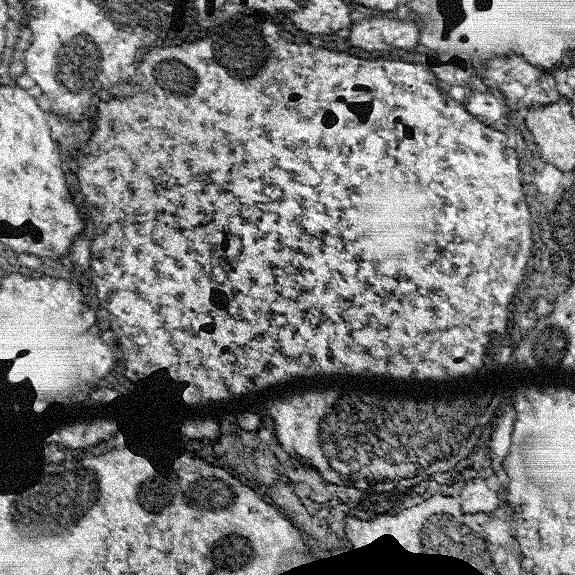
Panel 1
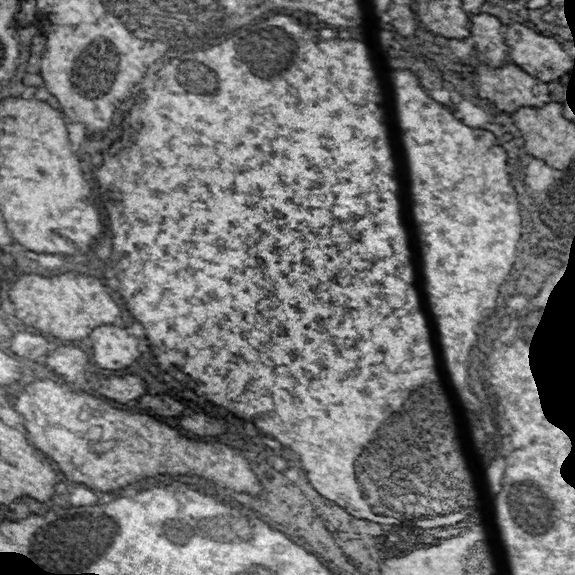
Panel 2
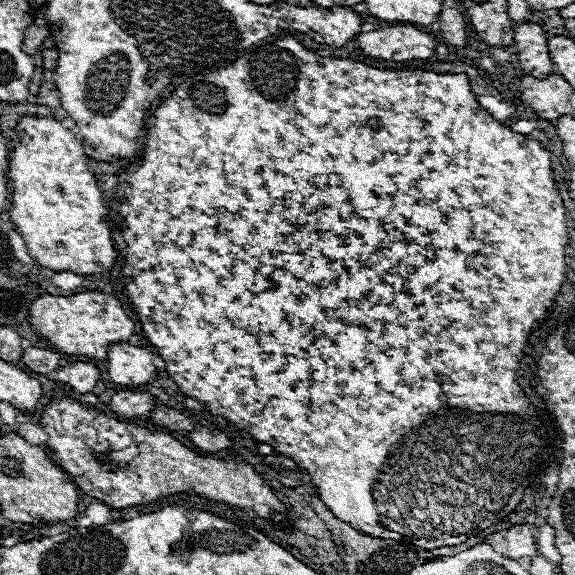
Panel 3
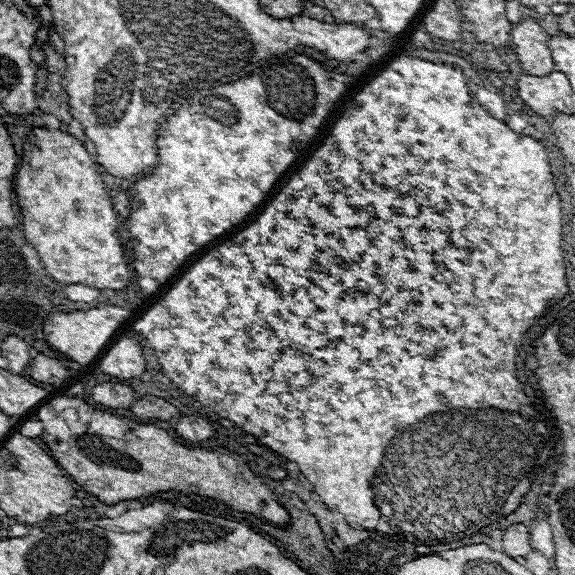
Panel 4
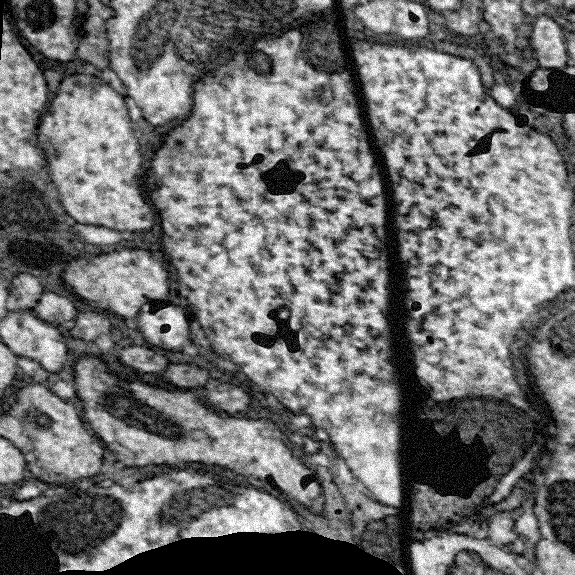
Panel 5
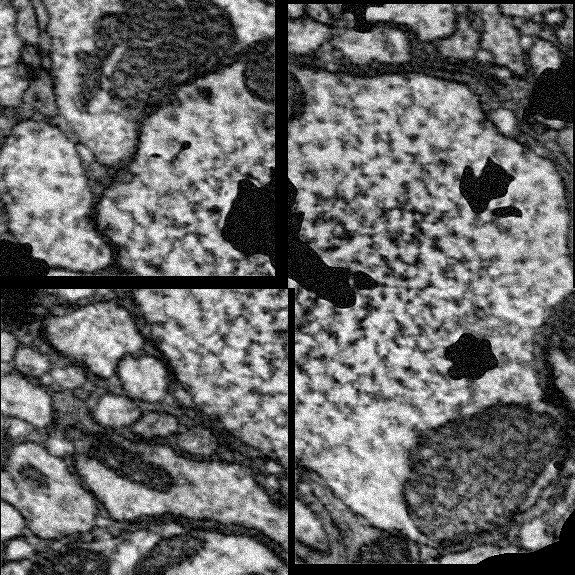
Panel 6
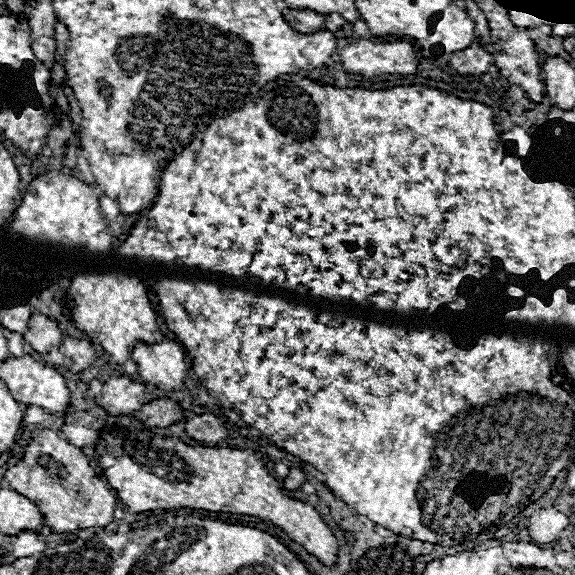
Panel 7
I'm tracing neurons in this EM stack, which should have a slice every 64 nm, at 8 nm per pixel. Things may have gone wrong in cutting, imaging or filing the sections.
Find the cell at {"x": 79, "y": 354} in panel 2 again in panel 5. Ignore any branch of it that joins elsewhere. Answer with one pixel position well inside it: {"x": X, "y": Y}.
{"x": 88, "y": 326}

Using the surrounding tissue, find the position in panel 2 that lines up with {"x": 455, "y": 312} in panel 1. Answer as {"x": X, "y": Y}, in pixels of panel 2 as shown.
{"x": 441, "y": 296}

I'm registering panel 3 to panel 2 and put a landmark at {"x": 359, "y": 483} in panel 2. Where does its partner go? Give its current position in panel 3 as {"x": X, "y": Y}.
{"x": 367, "y": 498}

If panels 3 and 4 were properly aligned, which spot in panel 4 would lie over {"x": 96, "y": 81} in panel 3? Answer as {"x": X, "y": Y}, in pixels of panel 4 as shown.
{"x": 102, "y": 86}

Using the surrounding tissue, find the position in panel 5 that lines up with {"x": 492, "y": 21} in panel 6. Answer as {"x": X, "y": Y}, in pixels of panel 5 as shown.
{"x": 501, "y": 2}

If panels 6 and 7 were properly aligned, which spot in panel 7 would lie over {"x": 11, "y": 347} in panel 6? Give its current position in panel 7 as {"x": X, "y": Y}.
{"x": 27, "y": 315}

